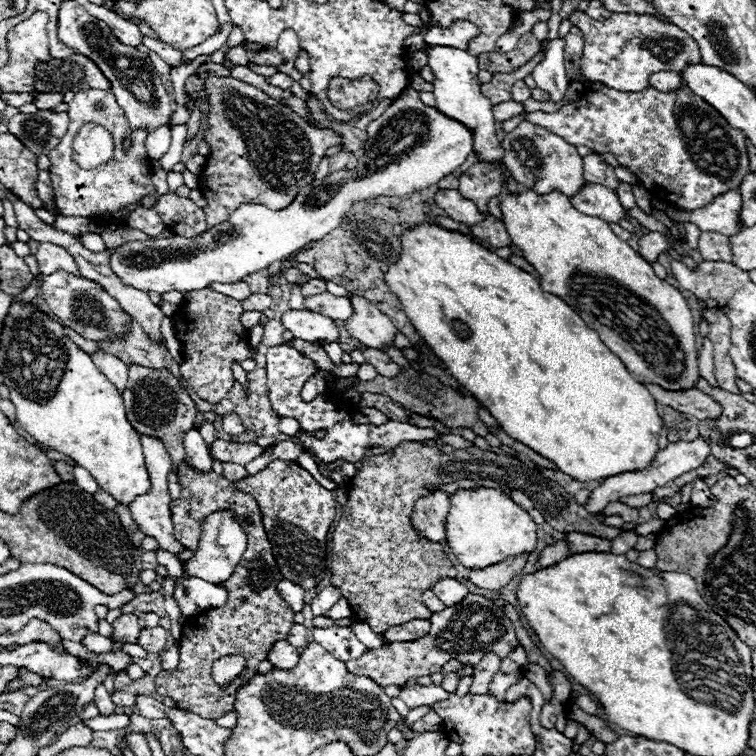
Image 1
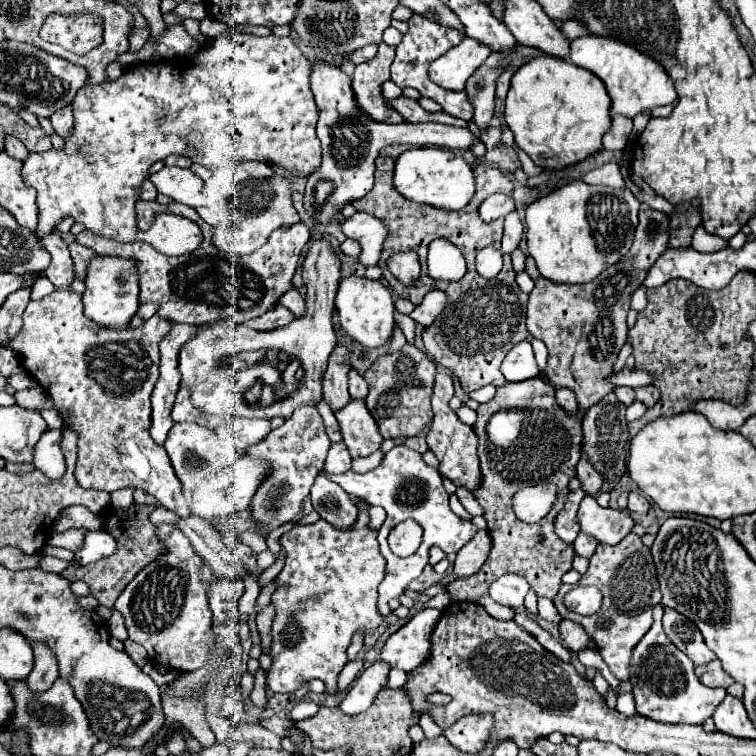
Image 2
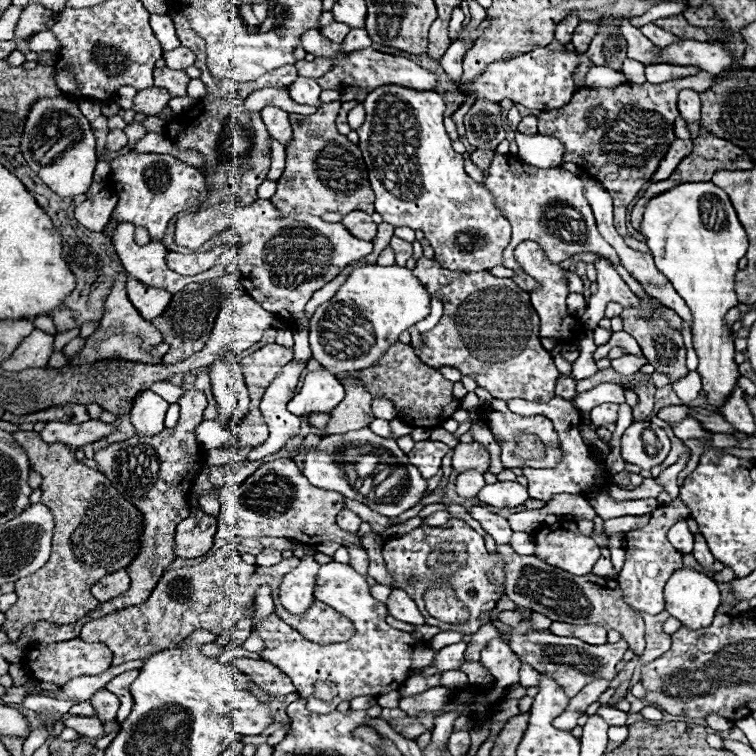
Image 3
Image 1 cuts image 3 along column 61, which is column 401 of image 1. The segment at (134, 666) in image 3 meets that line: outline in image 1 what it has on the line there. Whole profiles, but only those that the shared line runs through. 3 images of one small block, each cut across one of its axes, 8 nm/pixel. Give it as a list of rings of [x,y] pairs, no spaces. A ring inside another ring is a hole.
[[[430,684],[430,686],[412,686],[412,688],[402,688],[400,698],[406,702],[408,708],[418,708],[418,706],[432,706],[436,702],[448,700],[448,692],[442,686]]]

